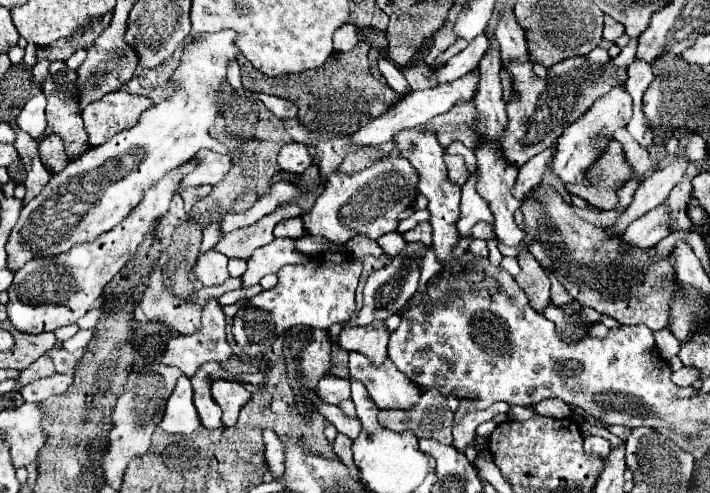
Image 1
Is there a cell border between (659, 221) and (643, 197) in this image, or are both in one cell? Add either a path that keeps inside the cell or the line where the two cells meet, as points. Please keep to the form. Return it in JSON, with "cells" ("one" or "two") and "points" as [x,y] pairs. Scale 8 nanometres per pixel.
{"cells":"two","points":[[621,236],[630,223],[663,204]]}

